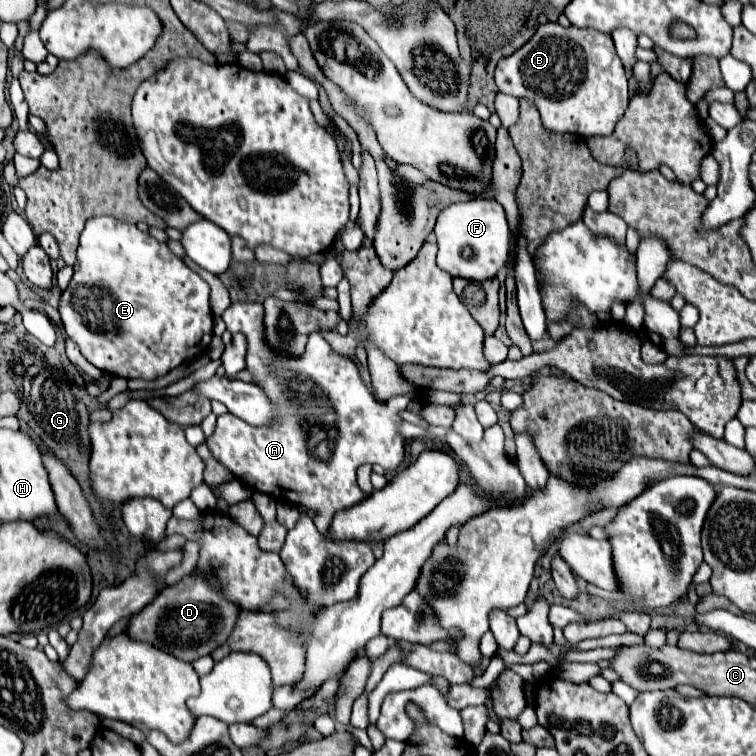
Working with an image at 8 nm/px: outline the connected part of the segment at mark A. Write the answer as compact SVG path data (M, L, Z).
M236 302L224 310L222 320L226 322L226 329L230 332L246 334L246 370L254 378L258 378L258 386L288 386L288 404L278 406L278 424L266 428L254 428L252 424L246 424L244 420L238 420L234 414L226 412L218 416L216 428L212 436L206 438L206 444L220 464L224 464L236 478L244 480L248 486L254 486L254 490L268 490L276 500L302 504L308 510L318 510L316 528L320 532L326 532L334 512L354 506L364 498L362 490L356 484L356 468L360 464L380 464L386 471L396 471L402 464L406 440L400 434L400 414L408 406L408 396L396 396L390 400L390 404L376 402L368 392L358 366L352 360L338 356L316 332L310 334L302 356L282 354L274 346L266 344L266 328L262 328L262 316L262 304Z

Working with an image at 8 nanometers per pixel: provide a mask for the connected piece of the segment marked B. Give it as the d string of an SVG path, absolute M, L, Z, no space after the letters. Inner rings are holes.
M546 22L538 26L536 34L512 56L506 56L496 66L496 86L502 94L510 94L516 98L530 98L540 112L542 126L554 134L576 134L582 138L590 136L606 136L612 134L618 118L628 108L628 76L614 52L614 42L610 34L598 32L594 28L576 28L576 26L560 26L558 22Z

